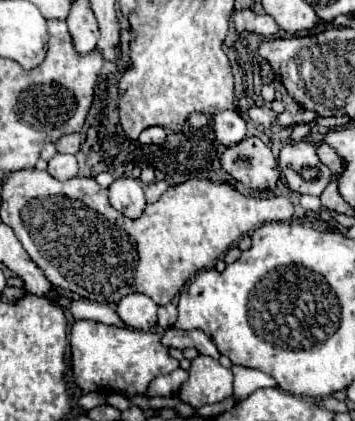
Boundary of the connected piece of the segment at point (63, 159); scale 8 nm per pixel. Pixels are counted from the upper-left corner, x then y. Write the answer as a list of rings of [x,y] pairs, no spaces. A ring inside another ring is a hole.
[[[56,154],[48,162],[48,174],[54,176],[56,180],[68,180],[78,174],[78,164],[72,154]]]

